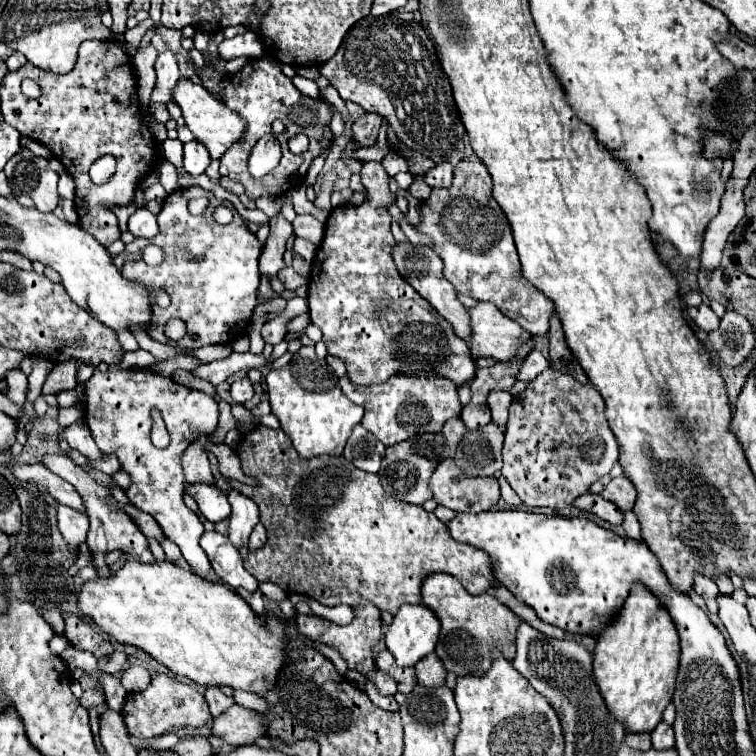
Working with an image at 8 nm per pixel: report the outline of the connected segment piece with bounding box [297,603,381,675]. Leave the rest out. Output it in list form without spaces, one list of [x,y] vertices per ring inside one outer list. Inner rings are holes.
[[[361,603],[357,607],[355,619],[349,625],[335,625],[317,615],[297,615],[297,629],[301,635],[337,649],[349,669],[355,669],[355,671],[367,675],[375,667],[375,647],[381,639],[381,613],[371,603]]]

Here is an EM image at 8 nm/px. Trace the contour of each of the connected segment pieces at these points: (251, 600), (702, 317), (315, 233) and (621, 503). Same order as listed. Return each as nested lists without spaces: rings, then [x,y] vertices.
[[[237,589],[237,593],[251,605],[251,609],[255,611],[255,613],[259,613],[259,615],[263,615],[263,611],[265,611],[265,605],[263,605],[263,593],[257,589],[257,591],[253,591],[253,593],[247,593],[245,589]]]
[[[699,305],[699,307],[689,307],[689,317],[703,329],[703,331],[715,331],[719,327],[719,317],[711,311],[709,305]]]
[[[297,215],[297,219],[293,221],[293,229],[297,237],[303,237],[307,241],[311,241],[313,245],[319,245],[325,233],[325,225],[315,219],[313,215]]]
[[[615,477],[611,479],[605,489],[601,491],[601,495],[607,499],[607,501],[613,501],[619,509],[623,511],[631,511],[633,509],[633,503],[635,503],[635,485],[625,477]]]

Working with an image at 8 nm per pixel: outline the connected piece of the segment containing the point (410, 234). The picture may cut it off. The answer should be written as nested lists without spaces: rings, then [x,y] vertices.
[[[405,215],[403,216],[403,220],[400,223],[400,227],[407,239],[414,245],[425,245],[429,247],[432,246],[433,240],[426,235],[418,233],[413,227],[411,227],[411,225],[409,225],[407,222]]]

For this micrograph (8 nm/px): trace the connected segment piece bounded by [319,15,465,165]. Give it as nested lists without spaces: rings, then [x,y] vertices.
[[[395,15],[385,17],[363,17],[363,21],[357,21],[343,39],[339,51],[333,59],[323,63],[319,71],[329,79],[329,83],[339,91],[341,99],[353,101],[361,105],[367,113],[377,113],[385,117],[391,125],[391,129],[397,133],[397,137],[411,149],[421,153],[423,157],[435,161],[435,163],[451,163],[457,165],[465,155],[465,127],[459,117],[453,91],[449,85],[447,75],[443,73],[433,41],[427,37],[425,29],[417,21],[401,21]]]

